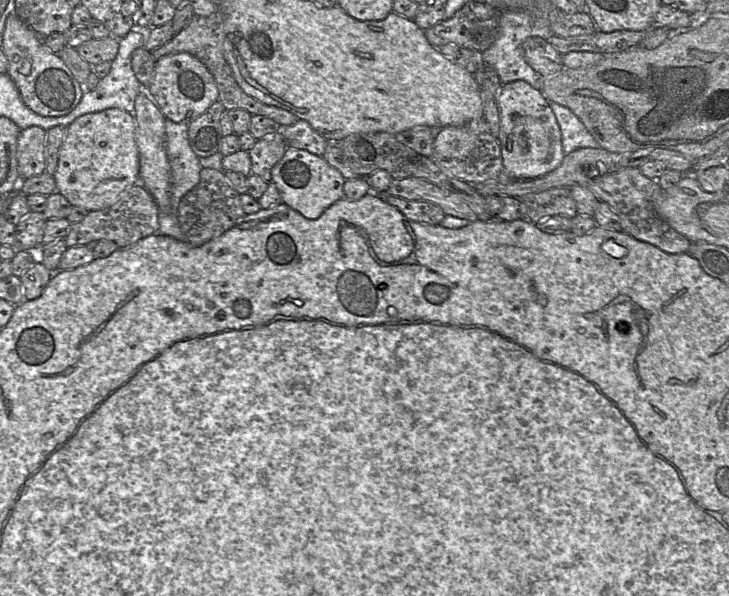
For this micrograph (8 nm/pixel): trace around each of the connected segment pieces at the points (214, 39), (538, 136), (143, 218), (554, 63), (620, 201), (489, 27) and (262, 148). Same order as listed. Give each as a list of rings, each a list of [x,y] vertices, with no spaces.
[[[215,11],[208,17],[194,15],[192,21],[180,32],[175,34],[168,42],[151,51],[154,60],[158,60],[169,54],[185,52],[200,60],[213,75],[218,89],[218,100],[223,104],[226,111],[243,109],[251,115],[262,115],[271,118],[281,126],[290,126],[299,118],[291,112],[275,106],[266,105],[246,94],[234,78],[231,67],[223,54],[222,46],[223,13]]]
[[[526,81],[502,84],[499,94],[500,130],[503,166],[513,180],[530,180],[544,176],[562,162],[561,131],[549,102],[540,90]]]
[[[138,182],[128,188],[122,197],[112,206],[102,210],[89,211],[89,213],[79,222],[70,225],[70,230],[65,237],[67,247],[86,246],[91,242],[109,240],[117,244],[119,249],[129,248],[143,238],[158,232],[159,209],[151,194]]]
[[[529,37],[523,43],[523,53],[527,63],[542,77],[568,68],[563,65],[563,55],[548,40],[541,37]]]
[[[624,168],[588,178],[584,188],[590,190],[599,201],[610,205],[619,216],[624,233],[669,254],[688,252],[691,241],[673,229],[656,210],[656,201],[661,195],[662,188],[656,181],[643,175],[639,168]]]
[[[471,1],[450,19],[425,30],[426,36],[436,48],[454,43],[484,52],[498,38],[501,13],[489,4]]]
[[[281,133],[257,140],[248,151],[251,158],[251,173],[260,176],[267,183],[272,181],[272,168],[281,160],[287,149]]]

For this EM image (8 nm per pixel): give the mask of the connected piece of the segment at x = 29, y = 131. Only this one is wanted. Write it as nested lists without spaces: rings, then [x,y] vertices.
[[[31,126],[20,131],[17,142],[20,179],[28,179],[45,172],[46,132],[38,126]]]

